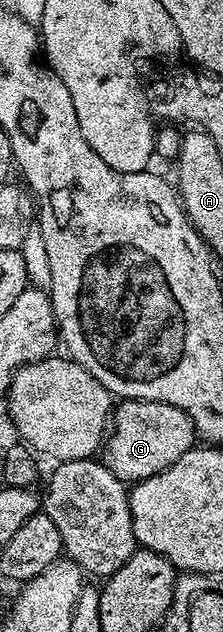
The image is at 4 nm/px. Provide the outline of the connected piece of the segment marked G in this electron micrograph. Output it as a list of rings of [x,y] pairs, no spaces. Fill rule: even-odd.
[[[141,398],[121,401],[112,411],[110,429],[102,447],[104,466],[125,484],[135,484],[170,468],[187,450],[197,445],[198,435],[185,410]]]

